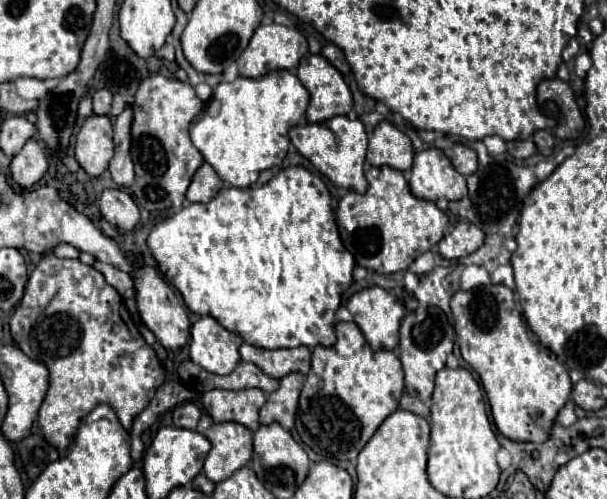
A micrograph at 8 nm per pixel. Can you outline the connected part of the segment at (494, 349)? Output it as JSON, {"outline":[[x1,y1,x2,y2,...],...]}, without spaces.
{"outline":[[501,284,469,292,459,290,451,298,451,312,461,356,481,378,497,430,513,442,549,440,555,418,569,400,573,384,565,366,529,340,515,308,515,294]]}

